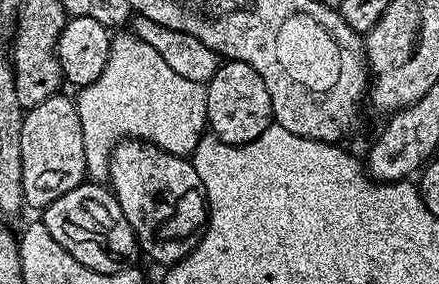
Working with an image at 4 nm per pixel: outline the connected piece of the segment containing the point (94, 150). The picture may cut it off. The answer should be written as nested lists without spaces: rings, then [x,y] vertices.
[[[123,32],[112,35],[107,64],[99,80],[80,87],[75,94],[79,124],[83,124],[85,173],[92,181],[100,183],[104,183],[109,177],[109,155],[118,142],[125,139],[149,142],[169,154],[189,156],[199,144],[202,134],[206,133],[209,120],[207,96],[202,83],[179,76],[179,72],[174,72],[167,65],[167,60],[163,60],[163,56],[159,56],[159,52],[151,48],[151,44],[143,44],[143,40],[139,40],[136,34],[119,33]]]

